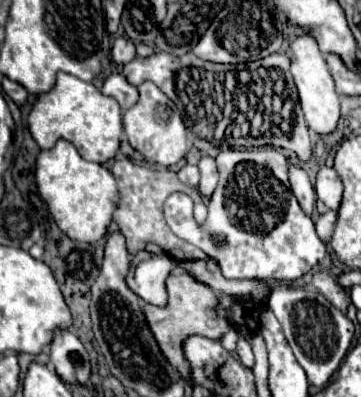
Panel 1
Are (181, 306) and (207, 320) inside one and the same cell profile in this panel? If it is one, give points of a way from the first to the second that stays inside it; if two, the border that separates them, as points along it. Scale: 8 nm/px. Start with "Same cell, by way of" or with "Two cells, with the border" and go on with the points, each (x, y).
Same cell, by way of (194, 311)

